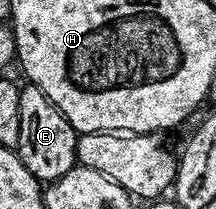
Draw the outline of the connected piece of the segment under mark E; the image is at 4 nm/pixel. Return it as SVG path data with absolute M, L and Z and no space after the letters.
M27 83L20 94L20 142L18 156L39 182L59 180L78 164L76 148L80 133L36 85Z

